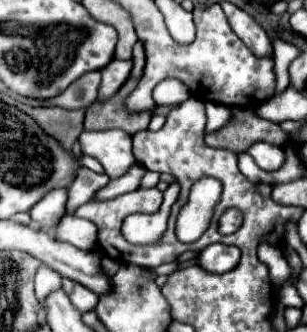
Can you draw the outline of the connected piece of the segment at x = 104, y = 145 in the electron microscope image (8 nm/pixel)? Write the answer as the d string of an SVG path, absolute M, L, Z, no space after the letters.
M121 129L83 131L79 135L79 143L85 155L101 161L105 173L111 179L125 175L127 169L135 163L131 151L131 135Z

